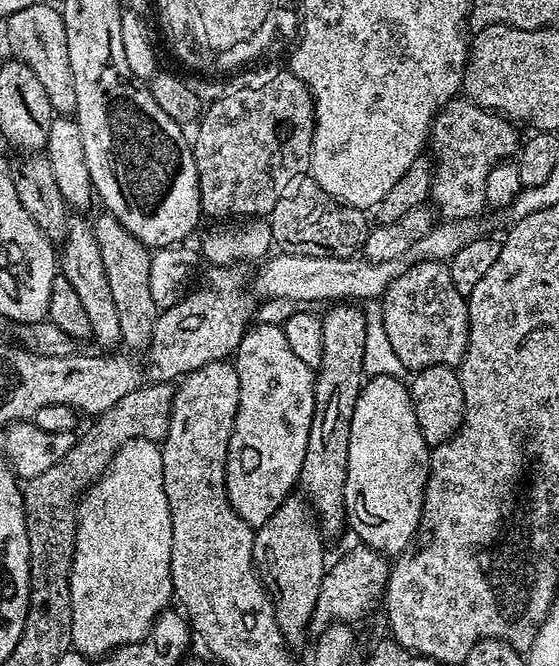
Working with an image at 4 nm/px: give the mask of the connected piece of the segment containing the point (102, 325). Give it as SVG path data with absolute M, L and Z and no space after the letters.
M76 214L68 221L68 233L58 248L58 268L74 286L82 307L90 317L91 339L96 340L97 349L112 350L115 344L121 343L118 326L118 309L114 307L114 298L110 291L110 282L106 279L106 266L102 266L102 250L98 250L98 242L93 227L83 220L83 215Z

